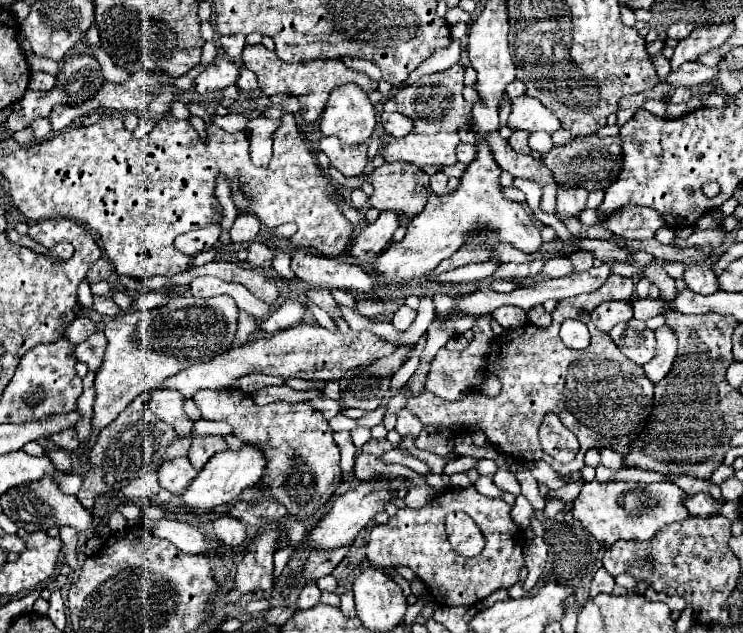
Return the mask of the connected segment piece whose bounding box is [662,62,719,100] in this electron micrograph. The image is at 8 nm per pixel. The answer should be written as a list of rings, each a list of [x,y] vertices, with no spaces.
[[[686,62],[676,72],[670,72],[670,76],[668,76],[670,90],[666,92],[666,96],[662,96],[662,100],[670,100],[670,96],[674,94],[674,90],[678,86],[698,88],[704,82],[712,82],[718,73],[719,69],[717,67],[710,68],[704,66],[704,64],[698,64],[698,62]]]

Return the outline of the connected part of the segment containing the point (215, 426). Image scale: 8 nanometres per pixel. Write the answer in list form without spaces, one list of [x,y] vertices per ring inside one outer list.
[[[198,420],[196,422],[198,434],[232,434],[232,428],[225,422],[214,422],[210,420]]]

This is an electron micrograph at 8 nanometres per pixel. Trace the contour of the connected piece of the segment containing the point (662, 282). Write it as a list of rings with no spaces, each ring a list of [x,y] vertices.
[[[660,262],[648,264],[640,268],[640,274],[644,274],[644,278],[648,278],[652,284],[656,284],[660,288],[660,294],[664,300],[674,300],[676,298],[676,288],[674,288],[674,278],[670,278]]]

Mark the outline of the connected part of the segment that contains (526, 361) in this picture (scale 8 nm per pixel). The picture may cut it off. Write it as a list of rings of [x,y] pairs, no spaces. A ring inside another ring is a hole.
[[[612,274],[608,282],[592,294],[578,298],[566,298],[558,304],[552,314],[554,324],[562,324],[568,318],[582,320],[590,328],[590,346],[586,350],[564,348],[558,326],[536,328],[524,326],[508,332],[496,340],[494,350],[488,356],[488,372],[498,376],[502,392],[496,398],[482,394],[468,394],[464,400],[446,402],[428,390],[408,400],[408,410],[414,412],[424,426],[446,426],[446,428],[470,428],[478,424],[488,440],[506,456],[520,462],[548,462],[556,472],[570,474],[584,468],[584,454],[590,448],[612,448],[620,454],[630,452],[632,442],[642,432],[646,418],[652,412],[654,384],[644,376],[644,368],[622,356],[618,346],[608,334],[591,326],[592,308],[606,300],[628,300],[634,292],[632,278]],[[554,412],[562,424],[578,438],[580,452],[574,462],[560,464],[540,448],[538,430],[544,414]],[[578,414],[584,414],[584,424]]]

